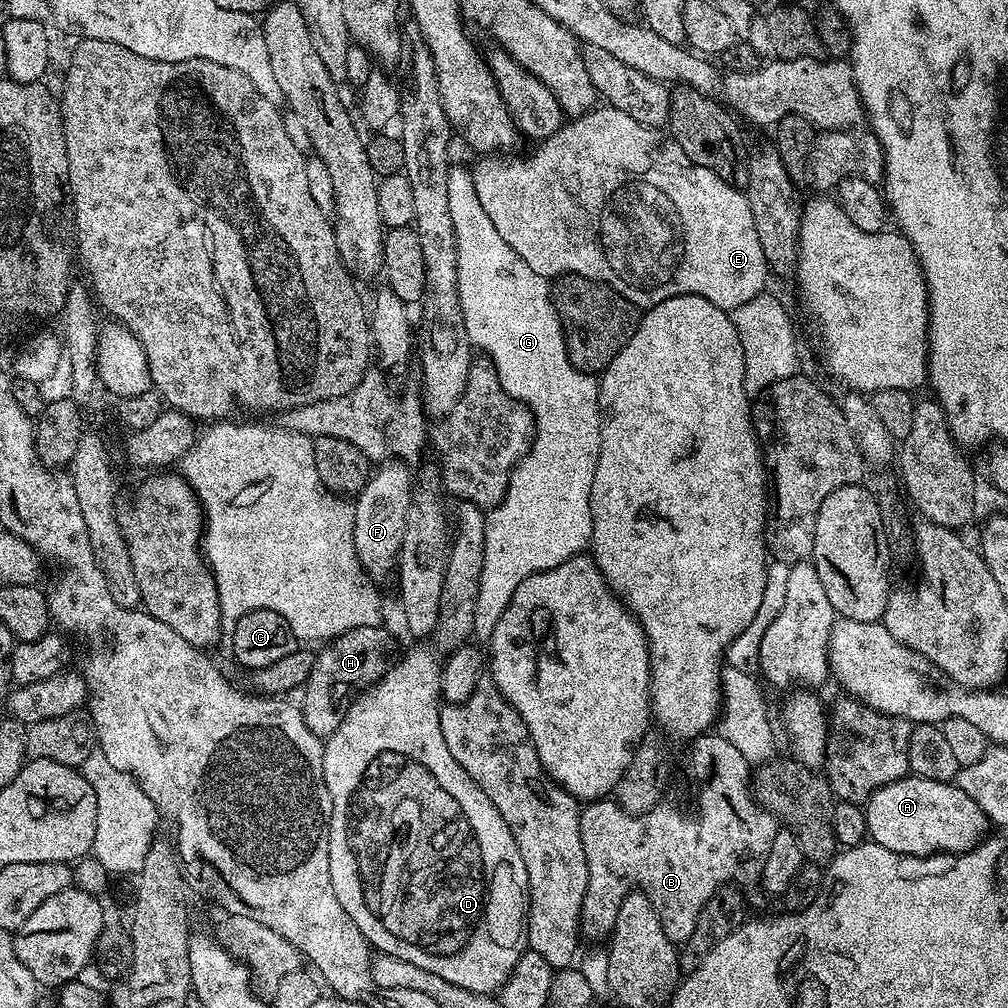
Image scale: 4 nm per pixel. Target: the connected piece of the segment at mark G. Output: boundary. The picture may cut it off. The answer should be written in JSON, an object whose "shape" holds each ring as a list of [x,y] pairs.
{"shape":[[[453,167],[448,173],[446,190],[448,191],[448,202],[450,204],[450,222],[454,224],[454,238],[456,239],[458,298],[460,299],[460,309],[464,315],[464,330],[468,333],[469,345],[473,349],[479,350],[481,348],[485,352],[481,353],[487,357],[492,369],[496,371],[496,377],[504,393],[506,393],[509,400],[523,404],[532,413],[532,419],[534,421],[534,435],[531,448],[524,453],[522,459],[512,469],[508,477],[508,489],[502,498],[502,502],[498,507],[491,509],[486,516],[488,525],[486,526],[486,534],[484,535],[484,565],[482,566],[482,574],[480,575],[480,593],[474,606],[474,624],[472,626],[472,636],[475,639],[480,639],[480,642],[486,642],[491,638],[498,618],[502,618],[502,614],[506,610],[506,606],[510,602],[514,590],[518,590],[518,586],[523,580],[539,572],[550,570],[554,566],[566,562],[571,556],[581,555],[591,545],[592,511],[590,510],[590,490],[594,486],[594,474],[596,473],[598,454],[600,453],[602,401],[597,377],[586,372],[580,372],[570,362],[568,347],[564,341],[564,331],[560,325],[560,315],[556,312],[554,296],[551,291],[548,293],[549,281],[543,276],[534,274],[534,270],[530,270],[530,266],[526,266],[526,262],[522,262],[522,258],[518,258],[518,254],[514,254],[514,250],[510,250],[510,246],[506,246],[506,242],[502,242],[502,234],[498,234],[498,230],[494,230],[494,222],[490,222],[486,210],[482,210],[482,202],[478,202],[471,171],[467,167],[465,169]]]}

